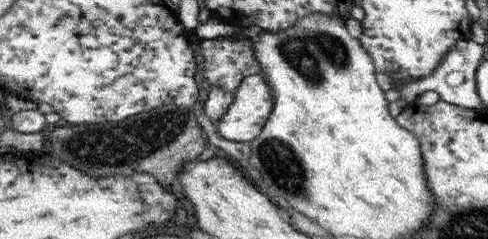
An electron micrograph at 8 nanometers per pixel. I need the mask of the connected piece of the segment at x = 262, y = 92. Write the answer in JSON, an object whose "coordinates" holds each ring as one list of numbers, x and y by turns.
{"coordinates":[[256,74,244,78,234,96,232,105,216,126,226,140,248,144,263,132,263,126,272,114,273,88,262,75]]}

